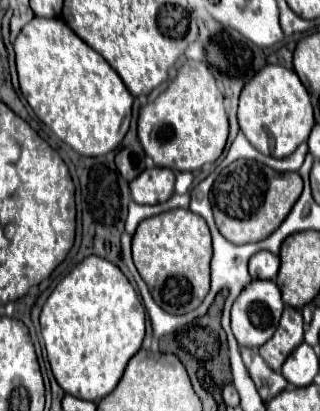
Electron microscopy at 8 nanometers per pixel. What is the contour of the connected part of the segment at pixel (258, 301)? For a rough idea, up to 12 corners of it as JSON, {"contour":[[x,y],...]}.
{"contour":[[257,279],[231,309],[239,345],[265,345],[279,325],[275,281]]}

